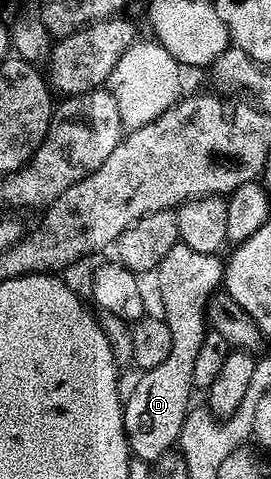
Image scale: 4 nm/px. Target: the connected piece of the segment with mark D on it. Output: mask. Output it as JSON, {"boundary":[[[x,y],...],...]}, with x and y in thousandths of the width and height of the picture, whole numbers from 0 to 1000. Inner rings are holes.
{"boundary":[[[672,509],[624,518],[624,534],[609,534],[587,553],[587,622],[601,628],[594,656],[624,693],[638,693],[638,727],[624,727],[624,743],[598,760],[579,760],[579,768],[509,783],[483,825],[465,825],[454,843],[454,898],[469,906],[469,929],[483,933],[487,950],[535,967],[576,965],[657,925],[668,910],[668,894],[708,846],[705,814],[720,806],[712,758],[727,752],[727,735],[742,735],[764,628],[812,603],[827,553],[808,530],[712,526],[712,518]]]}

